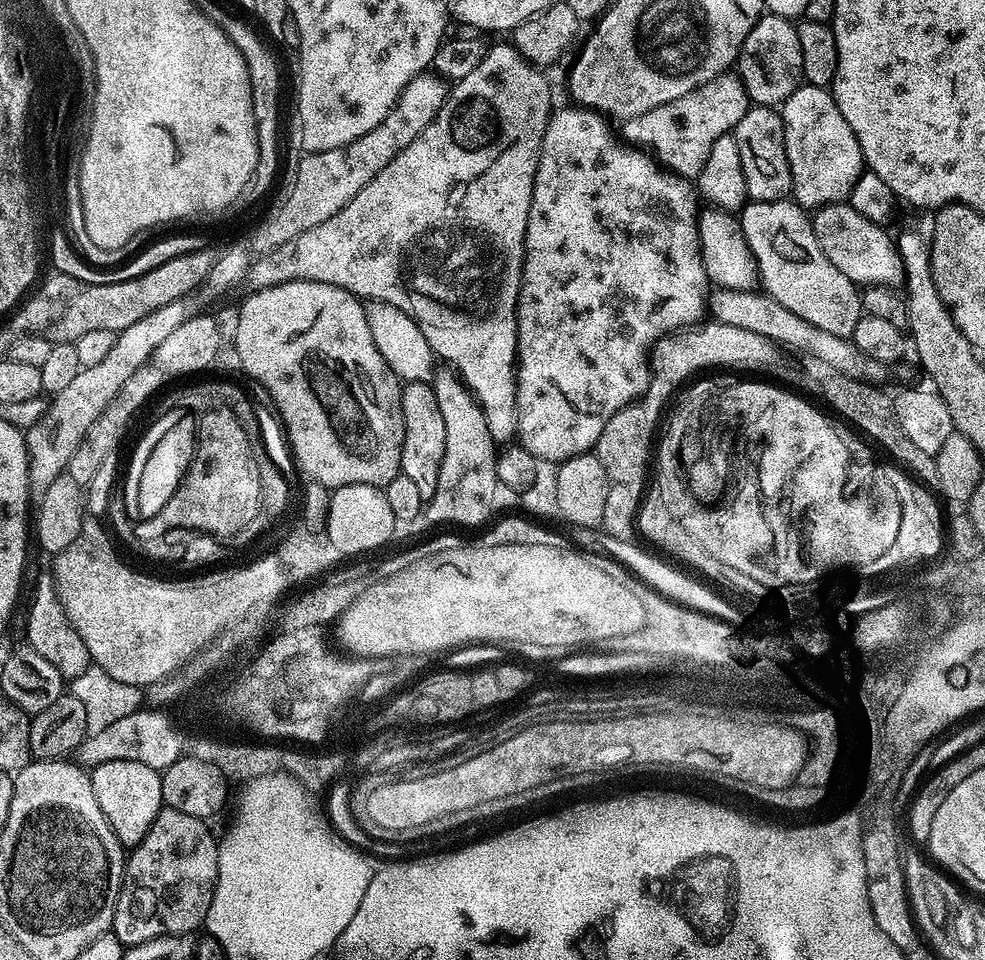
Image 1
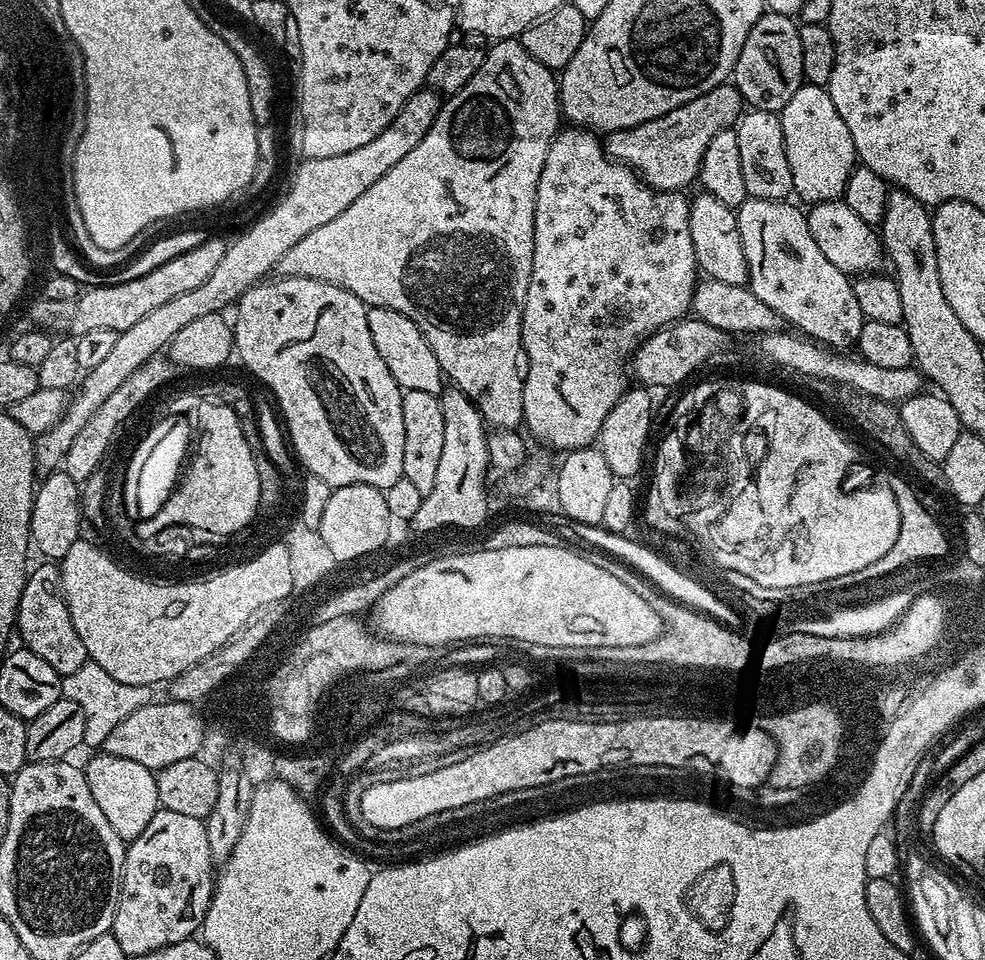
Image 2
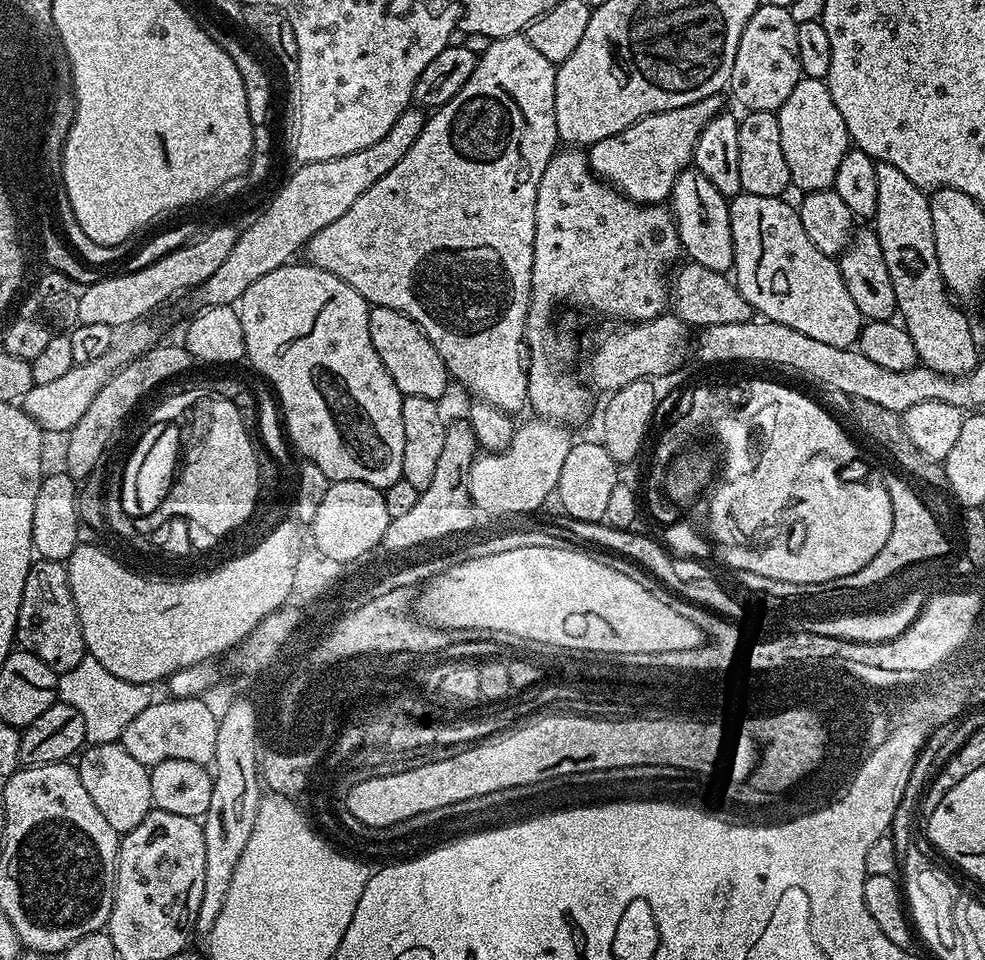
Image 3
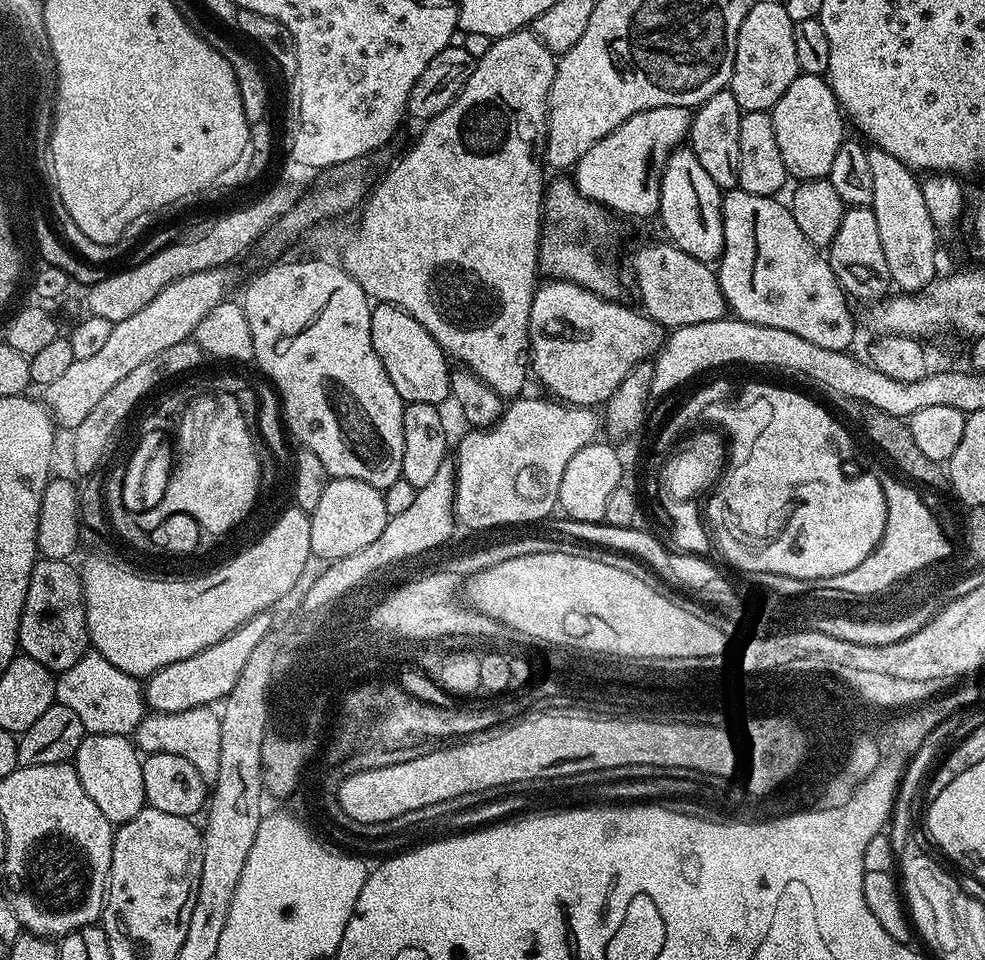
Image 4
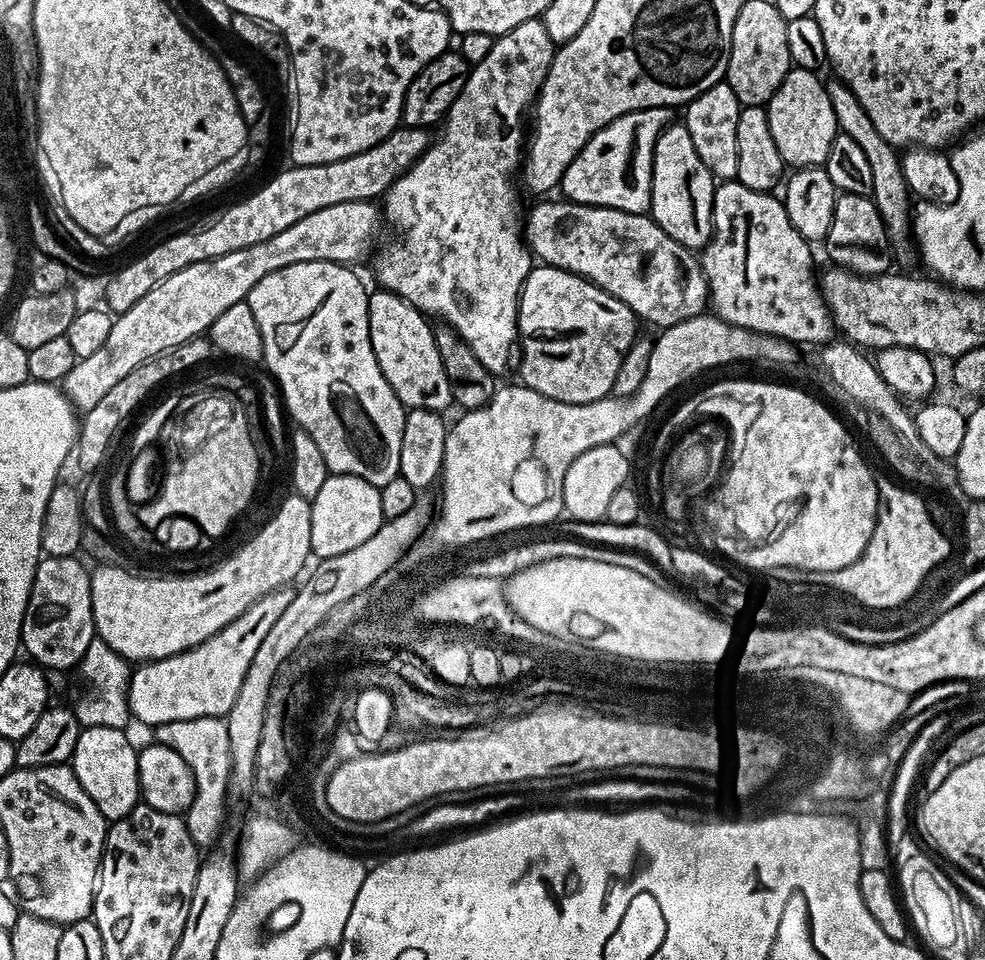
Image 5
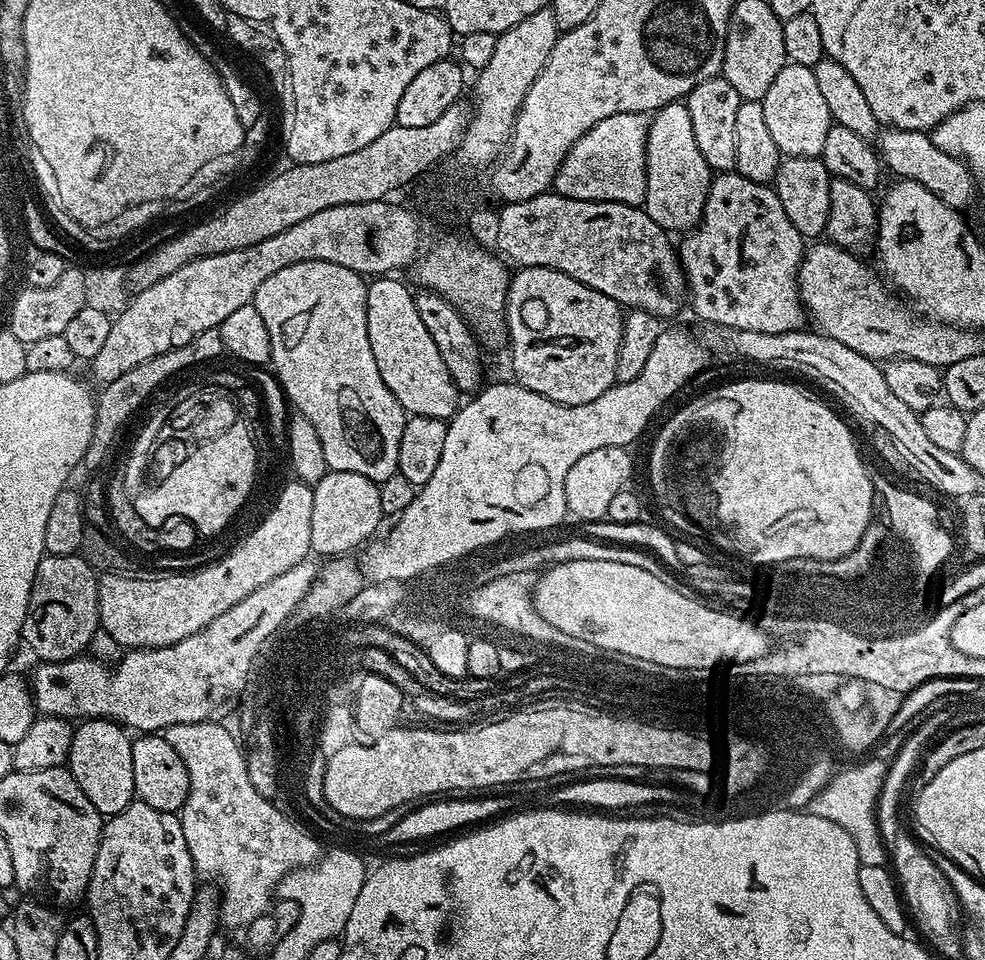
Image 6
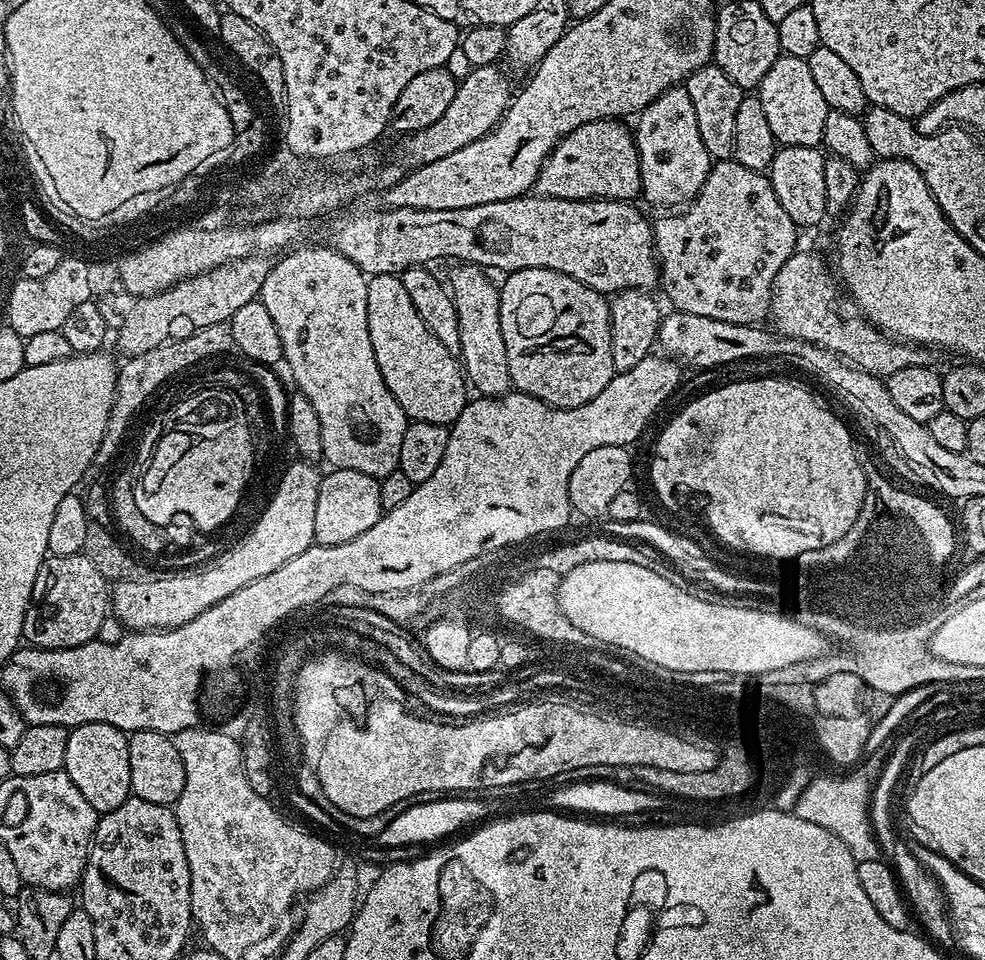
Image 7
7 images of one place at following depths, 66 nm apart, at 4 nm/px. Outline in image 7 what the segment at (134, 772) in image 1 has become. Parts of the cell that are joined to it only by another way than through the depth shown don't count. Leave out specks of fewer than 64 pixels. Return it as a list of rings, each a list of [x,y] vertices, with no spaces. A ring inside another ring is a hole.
[[[106,722],[79,724],[68,733],[66,762],[62,771],[68,775],[70,782],[74,782],[74,786],[78,786],[82,798],[86,798],[98,814],[118,810],[118,806],[132,795],[128,736],[121,728]]]

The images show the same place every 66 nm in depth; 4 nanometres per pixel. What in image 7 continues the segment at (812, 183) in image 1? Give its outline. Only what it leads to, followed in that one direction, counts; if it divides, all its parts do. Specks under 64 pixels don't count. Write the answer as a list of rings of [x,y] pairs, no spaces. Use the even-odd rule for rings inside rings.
[[[781,55],[766,70],[766,78],[762,78],[758,89],[762,102],[762,110],[766,110],[766,122],[770,122],[770,130],[780,146],[817,147],[824,139],[826,114],[830,111],[826,98],[818,91],[807,60],[797,56]]]

